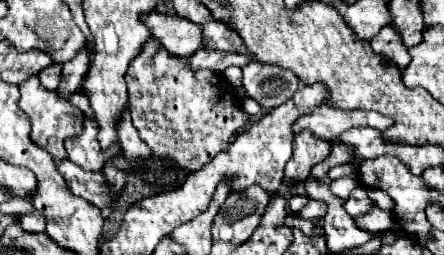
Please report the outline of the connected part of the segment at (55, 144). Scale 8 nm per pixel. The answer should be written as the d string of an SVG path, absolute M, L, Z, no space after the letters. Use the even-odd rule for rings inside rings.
M29 77L29 81L23 81L19 85L19 91L21 91L19 107L31 119L31 139L33 139L33 143L47 149L55 161L61 161L61 157L65 157L65 147L63 147L65 139L81 133L85 115L79 109L73 109L73 105L69 101L59 99L57 93L51 93L45 87L41 87L37 77Z

